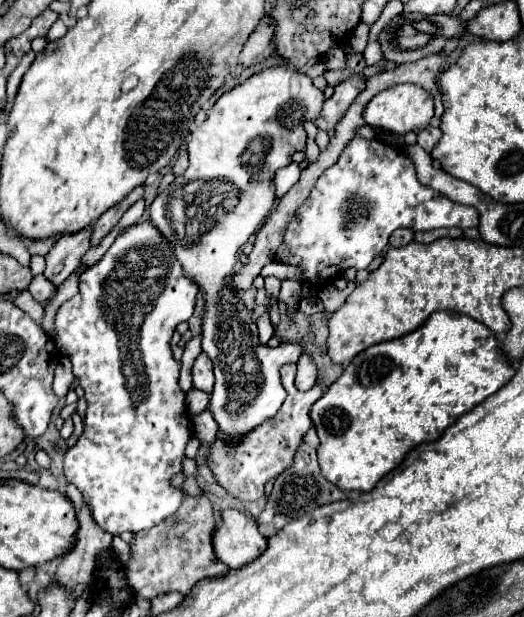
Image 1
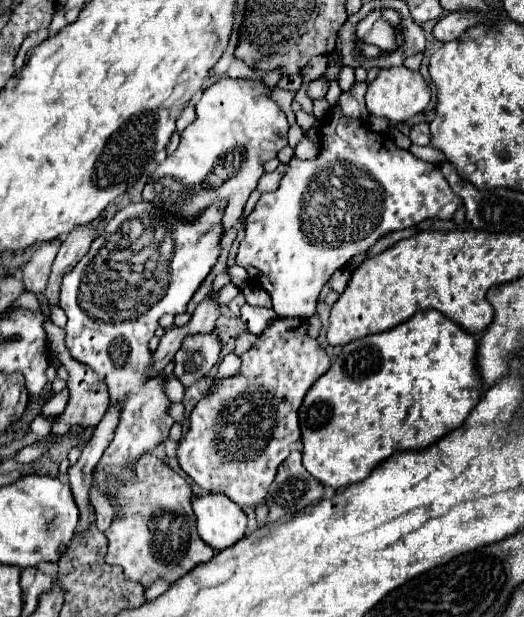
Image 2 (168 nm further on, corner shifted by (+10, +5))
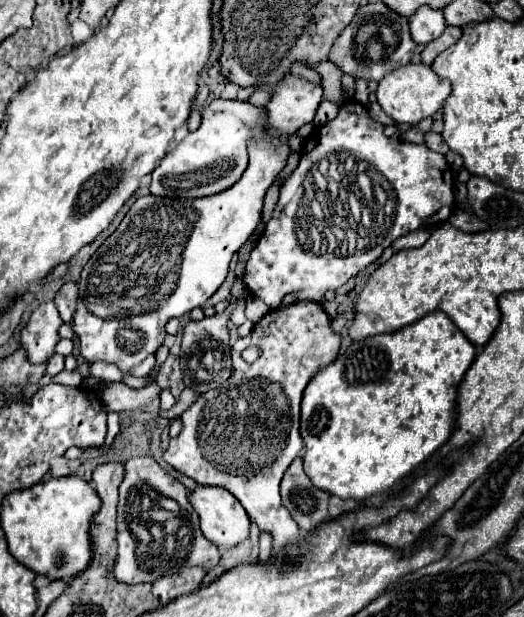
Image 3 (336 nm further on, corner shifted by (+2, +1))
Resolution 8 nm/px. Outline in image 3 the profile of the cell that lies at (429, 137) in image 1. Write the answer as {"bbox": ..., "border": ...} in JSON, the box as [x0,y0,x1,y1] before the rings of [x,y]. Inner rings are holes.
{"bbox":[426,133,450,155],"border":[[[426,133],[426,147],[430,149],[430,151],[436,151],[436,153],[442,153],[442,155],[446,155],[448,151],[450,151],[450,147],[444,143],[444,139],[438,135],[438,133]]]}

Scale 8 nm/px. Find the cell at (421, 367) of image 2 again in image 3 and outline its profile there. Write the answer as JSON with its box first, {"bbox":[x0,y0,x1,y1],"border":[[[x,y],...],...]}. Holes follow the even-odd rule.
{"bbox":[300,311,476,501],"border":[[[434,311],[400,331],[354,341],[334,363],[318,369],[304,389],[300,409],[300,435],[306,449],[304,473],[312,485],[340,499],[364,501],[372,495],[386,495],[450,439],[458,385],[474,357],[476,347],[454,321],[446,313]]]}

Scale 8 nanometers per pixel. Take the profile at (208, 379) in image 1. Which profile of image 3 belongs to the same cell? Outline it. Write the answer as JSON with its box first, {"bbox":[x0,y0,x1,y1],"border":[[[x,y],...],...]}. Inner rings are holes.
{"bbox":[180,299,240,393],"border":[[[234,299],[228,309],[214,317],[204,317],[202,321],[190,321],[184,327],[182,333],[182,349],[180,349],[180,369],[184,385],[194,389],[196,393],[206,393],[210,389],[216,389],[218,385],[226,383],[232,375],[232,359],[230,359],[230,345],[228,345],[228,315],[230,311],[240,303],[240,299]]]}

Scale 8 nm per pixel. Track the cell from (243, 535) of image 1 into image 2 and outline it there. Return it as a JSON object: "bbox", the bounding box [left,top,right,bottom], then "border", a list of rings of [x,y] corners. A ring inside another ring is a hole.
{"bbox":[194,493,246,551],"border":[[[208,493],[194,499],[194,515],[198,533],[214,551],[232,547],[246,535],[246,513],[224,495]]]}

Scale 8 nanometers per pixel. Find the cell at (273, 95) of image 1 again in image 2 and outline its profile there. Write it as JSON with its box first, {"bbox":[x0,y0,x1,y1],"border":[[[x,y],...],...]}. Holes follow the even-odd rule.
{"bbox":[144,77,288,235],"border":[[[224,77],[210,85],[200,101],[196,103],[196,119],[180,137],[180,145],[172,157],[168,157],[164,163],[158,165],[154,175],[144,187],[144,201],[150,201],[152,205],[164,205],[170,207],[172,213],[178,213],[184,221],[196,221],[210,205],[226,201],[224,213],[222,213],[222,235],[234,229],[244,213],[244,205],[250,197],[250,193],[256,189],[256,183],[260,175],[264,173],[264,163],[274,159],[276,153],[286,147],[286,135],[288,135],[288,119],[284,111],[278,107],[278,103],[270,97],[272,87],[268,87],[260,79],[232,79]]]}

